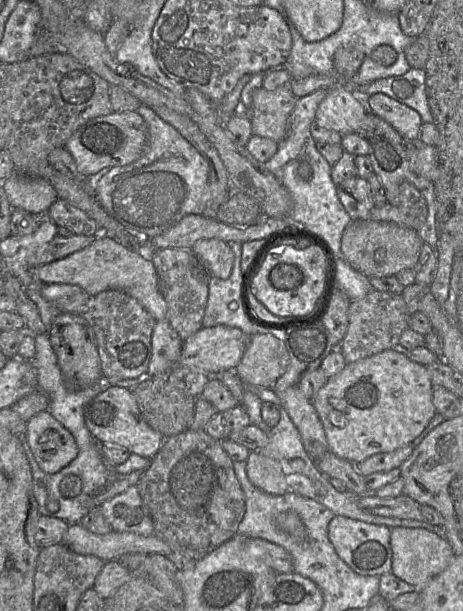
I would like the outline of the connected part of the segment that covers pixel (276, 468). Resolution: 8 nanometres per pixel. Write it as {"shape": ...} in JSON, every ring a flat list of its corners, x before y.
{"shape":[[252,451,246,461,246,472,251,483,270,495,289,492,287,476,293,472,302,473,305,462,302,459,275,460]]}

